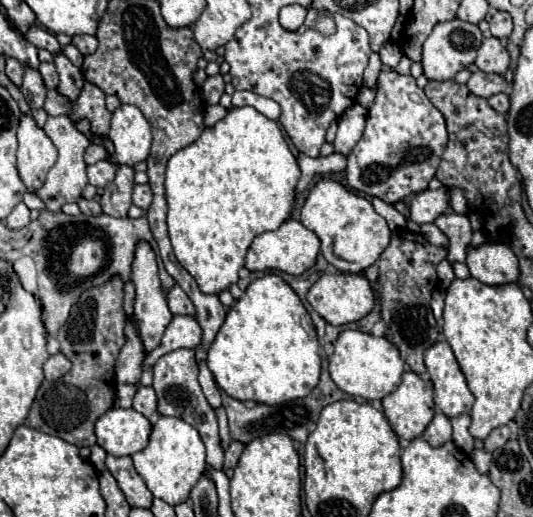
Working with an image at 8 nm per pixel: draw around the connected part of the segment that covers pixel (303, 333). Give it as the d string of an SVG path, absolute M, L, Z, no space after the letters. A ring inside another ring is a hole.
M265 274L247 286L245 296L235 300L233 308L227 312L225 324L215 336L215 342L207 354L207 366L213 372L217 386L241 402L253 400L257 404L277 406L281 402L305 398L317 386L321 374L321 358L316 330L303 302L283 278L277 274Z

